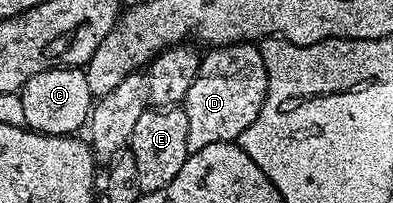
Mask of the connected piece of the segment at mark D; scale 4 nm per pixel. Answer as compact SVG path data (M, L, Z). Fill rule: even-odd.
M255 42L231 43L225 47L205 50L200 61L198 77L194 77L194 85L190 85L190 93L186 93L182 104L186 113L186 145L189 152L206 149L206 145L239 140L240 134L250 129L250 125L254 125L254 117L258 117L266 101L267 88L266 65L262 61L262 53Z

